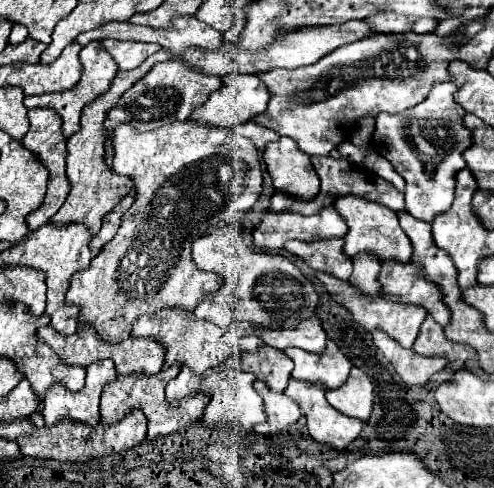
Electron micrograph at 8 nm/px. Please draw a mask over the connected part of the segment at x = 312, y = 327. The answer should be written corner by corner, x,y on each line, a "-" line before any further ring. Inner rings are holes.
317,316
307,318
307,322
301,322
289,330
267,330
267,344
279,350
287,346
297,346
307,352
319,354
325,350
325,342
327,342
327,334
321,328

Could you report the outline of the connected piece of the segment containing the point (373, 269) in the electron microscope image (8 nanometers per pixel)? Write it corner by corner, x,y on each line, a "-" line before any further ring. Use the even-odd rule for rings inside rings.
359,254
357,258
353,258
353,274
351,274
351,284
359,286
359,290
363,292
377,292
377,278
379,278
379,270
381,270
381,262
377,262
377,258
373,258
371,254

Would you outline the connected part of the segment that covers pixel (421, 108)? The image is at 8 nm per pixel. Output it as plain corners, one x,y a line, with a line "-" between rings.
437,82
421,104
401,114
377,114
373,146
405,180
407,212
425,222
451,208
455,176
465,168
463,152
473,144
471,130
463,124
465,110
457,106
455,92
453,82

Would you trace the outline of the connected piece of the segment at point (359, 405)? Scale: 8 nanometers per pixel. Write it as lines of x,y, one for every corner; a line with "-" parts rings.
351,368
345,386
339,386
337,390
327,390
327,400
339,412
365,422
371,416
373,408
373,384
363,370

